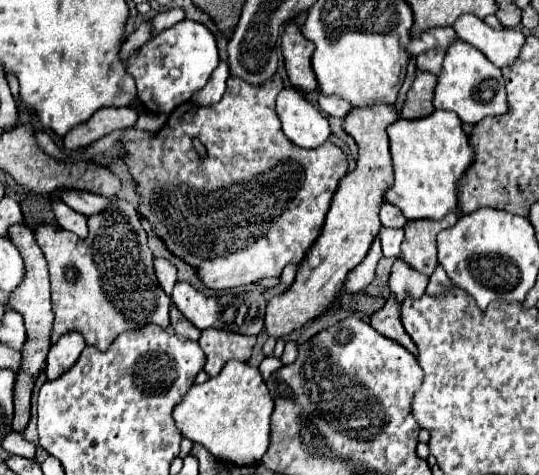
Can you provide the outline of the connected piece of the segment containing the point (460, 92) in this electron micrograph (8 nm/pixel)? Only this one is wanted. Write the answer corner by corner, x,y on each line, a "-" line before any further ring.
457,39
447,49
443,71
439,75
433,97
433,107
453,111
459,115
463,123
473,123
473,125
487,115
503,115
507,111
507,101
505,101
505,81
501,77
501,69
497,69
479,49
475,49
467,41

